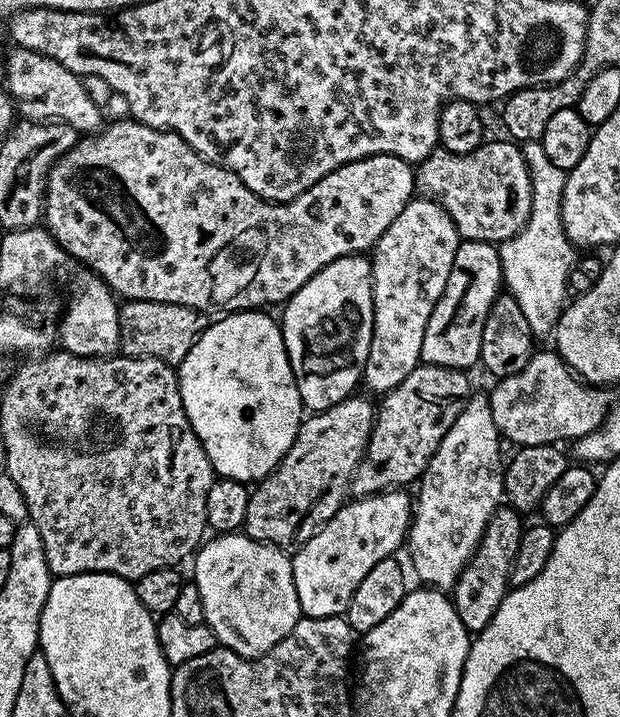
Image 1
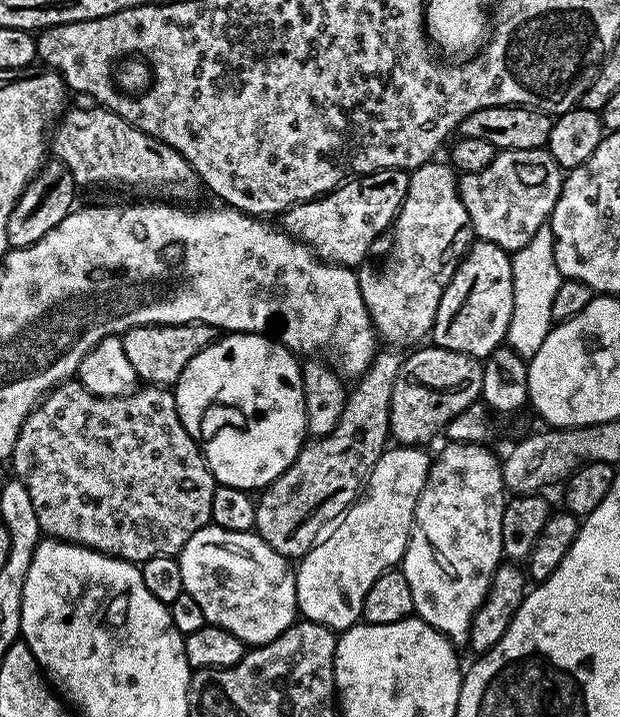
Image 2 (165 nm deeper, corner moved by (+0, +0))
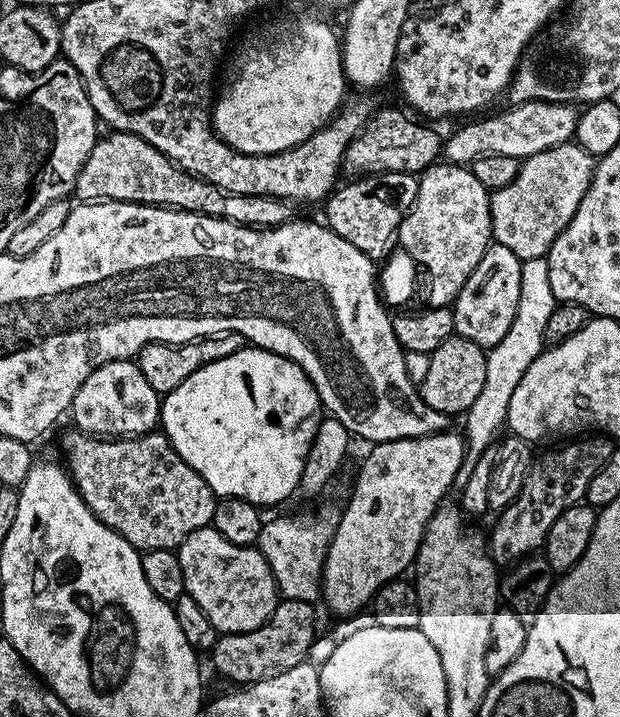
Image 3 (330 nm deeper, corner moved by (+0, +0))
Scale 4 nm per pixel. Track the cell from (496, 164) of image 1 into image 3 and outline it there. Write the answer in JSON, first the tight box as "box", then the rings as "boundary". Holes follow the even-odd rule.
{"box":[490,142,597,262],"boundary":[[[569,142],[542,150],[542,154],[527,156],[520,161],[520,173],[506,186],[495,189],[490,196],[492,239],[514,250],[522,262],[539,256],[547,257],[552,243],[566,230],[578,202],[586,194],[596,169],[597,157],[582,146]]]}

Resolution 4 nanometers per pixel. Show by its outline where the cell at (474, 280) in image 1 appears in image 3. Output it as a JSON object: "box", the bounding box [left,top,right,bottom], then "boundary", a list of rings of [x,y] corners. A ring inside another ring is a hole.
{"box":[451,242,522,350],"boundary":[[[495,242],[489,244],[482,262],[474,266],[470,278],[466,278],[451,305],[455,335],[485,350],[502,342],[502,338],[506,338],[506,330],[510,330],[510,322],[514,322],[514,314],[518,314],[518,294],[521,290],[522,261],[516,257],[514,250],[506,250],[506,246]]]}

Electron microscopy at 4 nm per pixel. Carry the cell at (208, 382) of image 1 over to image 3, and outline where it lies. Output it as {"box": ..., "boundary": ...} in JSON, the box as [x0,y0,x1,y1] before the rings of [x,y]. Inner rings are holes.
{"box":[159,346,321,506],"boundary":[[[240,346],[228,356],[203,364],[182,386],[167,393],[160,405],[159,427],[173,450],[209,484],[217,497],[233,496],[265,506],[297,491],[302,466],[321,419],[320,396],[297,364],[264,348]]]}

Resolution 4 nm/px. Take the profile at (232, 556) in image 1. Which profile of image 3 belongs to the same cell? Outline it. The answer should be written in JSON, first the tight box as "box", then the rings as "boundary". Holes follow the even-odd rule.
{"box":[178,526,278,633],"boundary":[[[209,526],[187,536],[178,549],[184,575],[184,591],[202,606],[217,633],[249,632],[272,617],[278,603],[274,574],[256,546],[226,542]]]}

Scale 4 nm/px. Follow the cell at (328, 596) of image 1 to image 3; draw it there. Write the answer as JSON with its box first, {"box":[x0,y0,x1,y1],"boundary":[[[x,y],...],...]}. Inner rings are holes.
{"box":[320,430,464,616],"boundary":[[[449,430],[422,438],[391,440],[371,449],[373,452],[365,458],[364,465],[356,476],[352,497],[349,498],[348,505],[343,505],[320,580],[322,600],[328,603],[328,608],[334,615],[352,616],[359,608],[367,609],[383,584],[403,577],[404,571],[413,567],[416,551],[420,549],[430,518],[447,497],[444,495],[450,492],[454,478],[462,466],[464,442],[459,431]]]}

